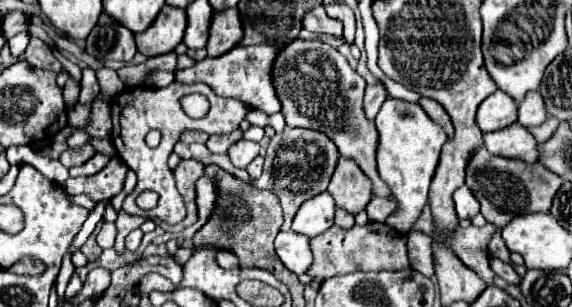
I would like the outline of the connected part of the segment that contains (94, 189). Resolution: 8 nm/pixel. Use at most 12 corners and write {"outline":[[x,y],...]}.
{"outline":[[115,156],[93,176],[67,178],[67,194],[95,202],[121,192],[127,164]]}

